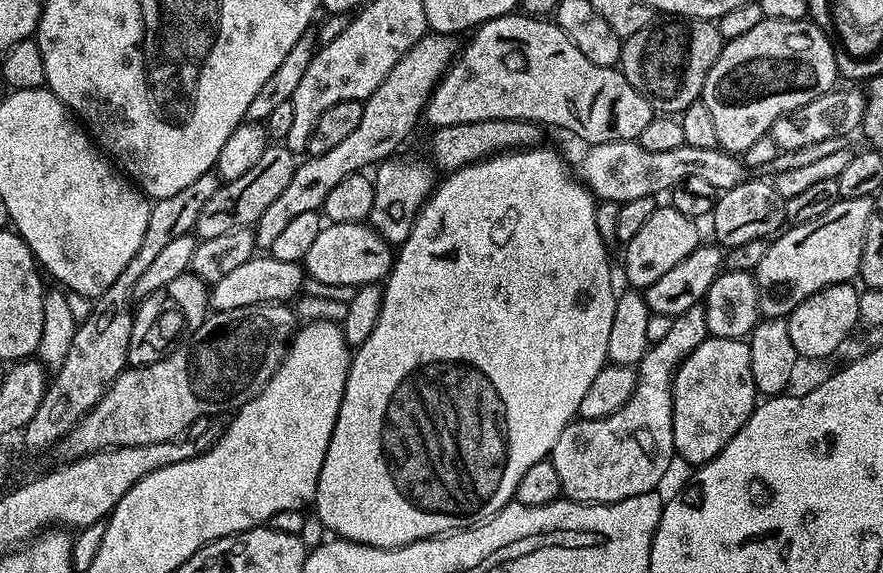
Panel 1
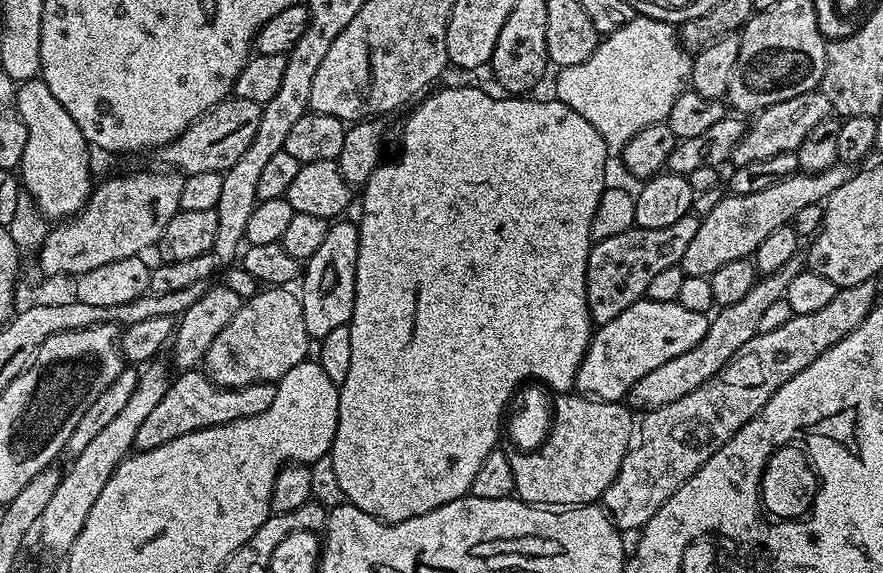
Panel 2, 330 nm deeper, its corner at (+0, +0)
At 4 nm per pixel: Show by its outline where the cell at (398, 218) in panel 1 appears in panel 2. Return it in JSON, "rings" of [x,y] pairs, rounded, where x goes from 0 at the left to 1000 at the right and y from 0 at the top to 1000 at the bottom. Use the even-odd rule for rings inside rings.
{"rings":[[[394,380],[382,382],[373,389],[365,429],[360,429],[360,438],[343,462],[337,515],[342,534],[342,555],[347,562],[350,588],[368,586],[374,583],[374,576],[383,576],[383,569],[398,560],[401,541],[407,421],[407,396],[400,386],[398,391]]]}

